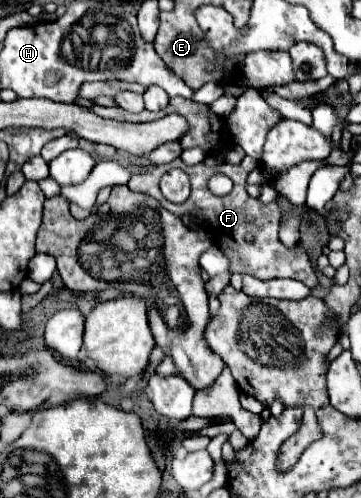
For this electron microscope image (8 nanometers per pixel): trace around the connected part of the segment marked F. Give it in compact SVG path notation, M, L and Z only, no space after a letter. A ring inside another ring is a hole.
M245 156L241 160L241 164L233 166L233 164L219 164L219 166L205 166L205 164L197 164L197 166L187 166L183 164L181 158L169 162L169 164L161 164L161 166L155 166L153 170L149 172L143 172L143 174L135 174L131 180L129 180L129 188L133 192L141 192L141 194L149 194L151 198L159 200L163 208L167 208L169 212L177 214L177 216L185 216L185 214L201 214L201 218L205 220L205 230L213 236L215 242L219 242L219 248L223 250L223 254L229 258L231 262L231 272L249 272L261 280L271 280L271 278L293 278L293 280L299 280L303 282L305 286L309 288L315 288L317 286L317 274L315 274L315 268L311 264L311 258L309 254L305 252L305 248L301 248L299 244L295 248L287 248L279 242L277 238L277 230L279 230L279 222L281 222L281 206L277 204L277 200L273 204L263 204L255 198L251 198L247 192L245 192L245 180L249 176L249 172L253 170L253 160L249 156ZM171 168L181 168L189 180L191 180L191 196L183 202L183 204L173 204L169 200L163 198L161 190L159 190L159 178L171 170ZM213 174L225 174L233 180L233 190L223 196L223 198L217 198L209 192L207 188L207 180L209 176ZM245 234L253 234L255 236L255 242L247 244L245 242Z

